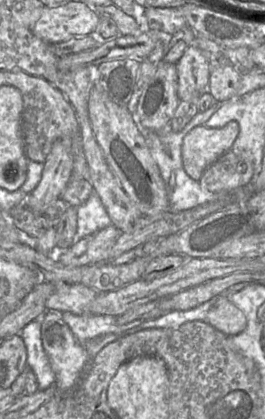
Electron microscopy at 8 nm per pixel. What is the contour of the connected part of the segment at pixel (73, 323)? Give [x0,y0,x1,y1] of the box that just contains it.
[62,311,144,342]

